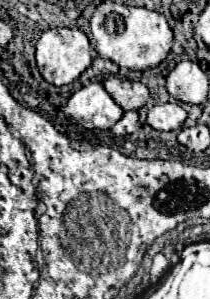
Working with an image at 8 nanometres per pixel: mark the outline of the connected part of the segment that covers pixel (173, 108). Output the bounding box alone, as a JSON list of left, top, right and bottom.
[147,102,187,132]

